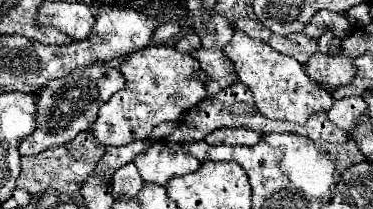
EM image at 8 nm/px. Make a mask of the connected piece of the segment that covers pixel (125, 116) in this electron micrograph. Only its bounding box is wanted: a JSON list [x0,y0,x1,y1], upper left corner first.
[93,45,207,145]

